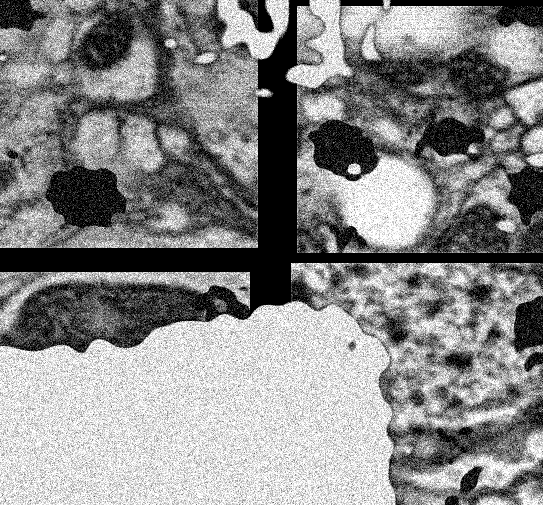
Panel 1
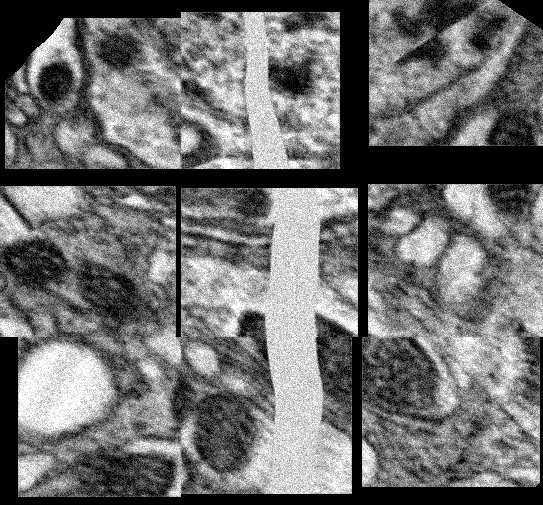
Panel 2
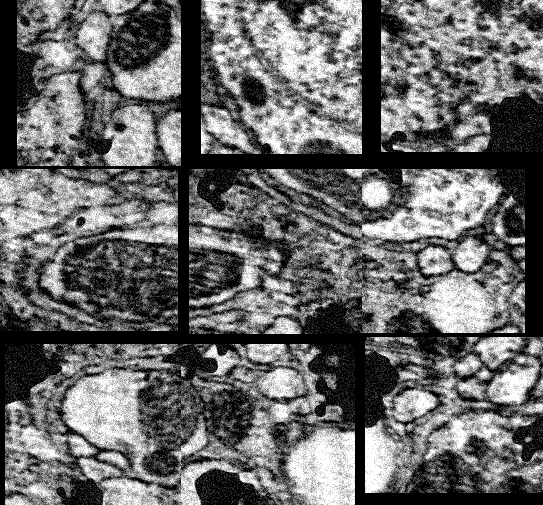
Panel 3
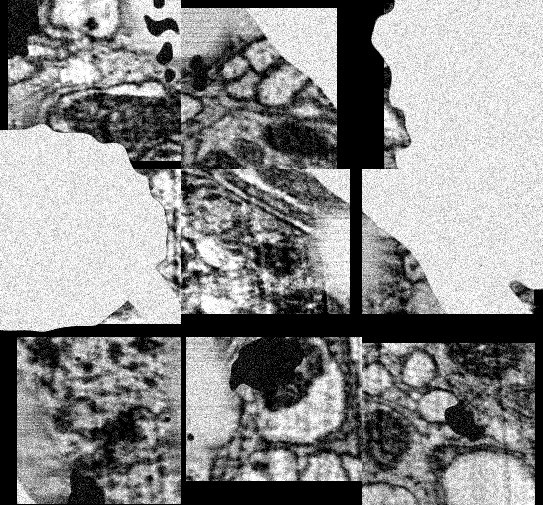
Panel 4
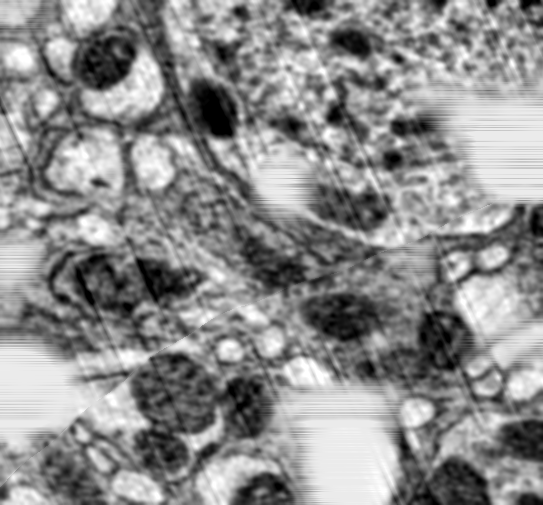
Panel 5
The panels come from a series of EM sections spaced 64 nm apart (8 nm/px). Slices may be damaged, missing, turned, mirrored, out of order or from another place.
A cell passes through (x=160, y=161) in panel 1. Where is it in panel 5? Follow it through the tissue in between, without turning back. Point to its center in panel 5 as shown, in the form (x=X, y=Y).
(x=152, y=166)

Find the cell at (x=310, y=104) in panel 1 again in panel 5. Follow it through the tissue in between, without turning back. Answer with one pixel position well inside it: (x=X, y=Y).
(x=303, y=373)

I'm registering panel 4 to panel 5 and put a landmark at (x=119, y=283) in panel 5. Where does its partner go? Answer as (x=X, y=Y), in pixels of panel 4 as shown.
(x=118, y=119)

